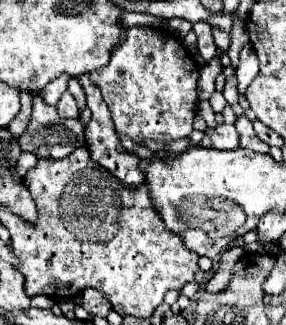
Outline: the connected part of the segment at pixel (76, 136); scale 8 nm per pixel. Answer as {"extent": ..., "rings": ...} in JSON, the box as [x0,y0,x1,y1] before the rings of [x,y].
{"extent":[21,98,85,158],"rings":[[[33,98],[33,114],[27,130],[21,134],[21,150],[35,154],[37,158],[65,158],[69,156],[75,148],[85,144],[83,136],[83,124],[79,120],[65,120],[57,114],[55,106],[45,104],[41,98]]]}

